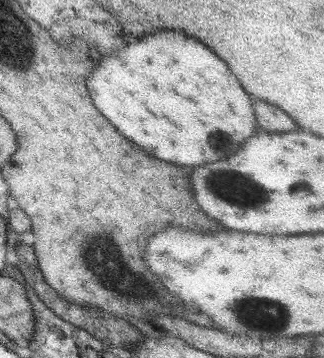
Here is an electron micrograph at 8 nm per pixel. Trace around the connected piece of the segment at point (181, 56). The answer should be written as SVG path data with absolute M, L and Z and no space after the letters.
M154 32L154 34L148 34L144 38L140 38L138 42L132 42L132 44L126 44L120 52L116 52L116 56L102 56L95 57L95 63L91 68L87 68L90 72L85 78L85 85L88 88L88 94L90 94L90 100L94 104L94 108L118 130L120 136L124 136L128 142L132 142L134 146L142 148L144 152L148 152L148 156L152 158L158 158L158 160L170 160L174 164L180 164L180 166L202 166L202 164L208 164L208 162L216 162L216 160L224 160L228 156L232 156L240 144L250 138L254 132L256 132L257 122L251 105L251 99L242 88L240 84L236 82L236 78L230 74L230 70L226 68L226 64L216 58L208 48L204 48L200 42L194 42L190 38L186 38L184 34L180 32Z

